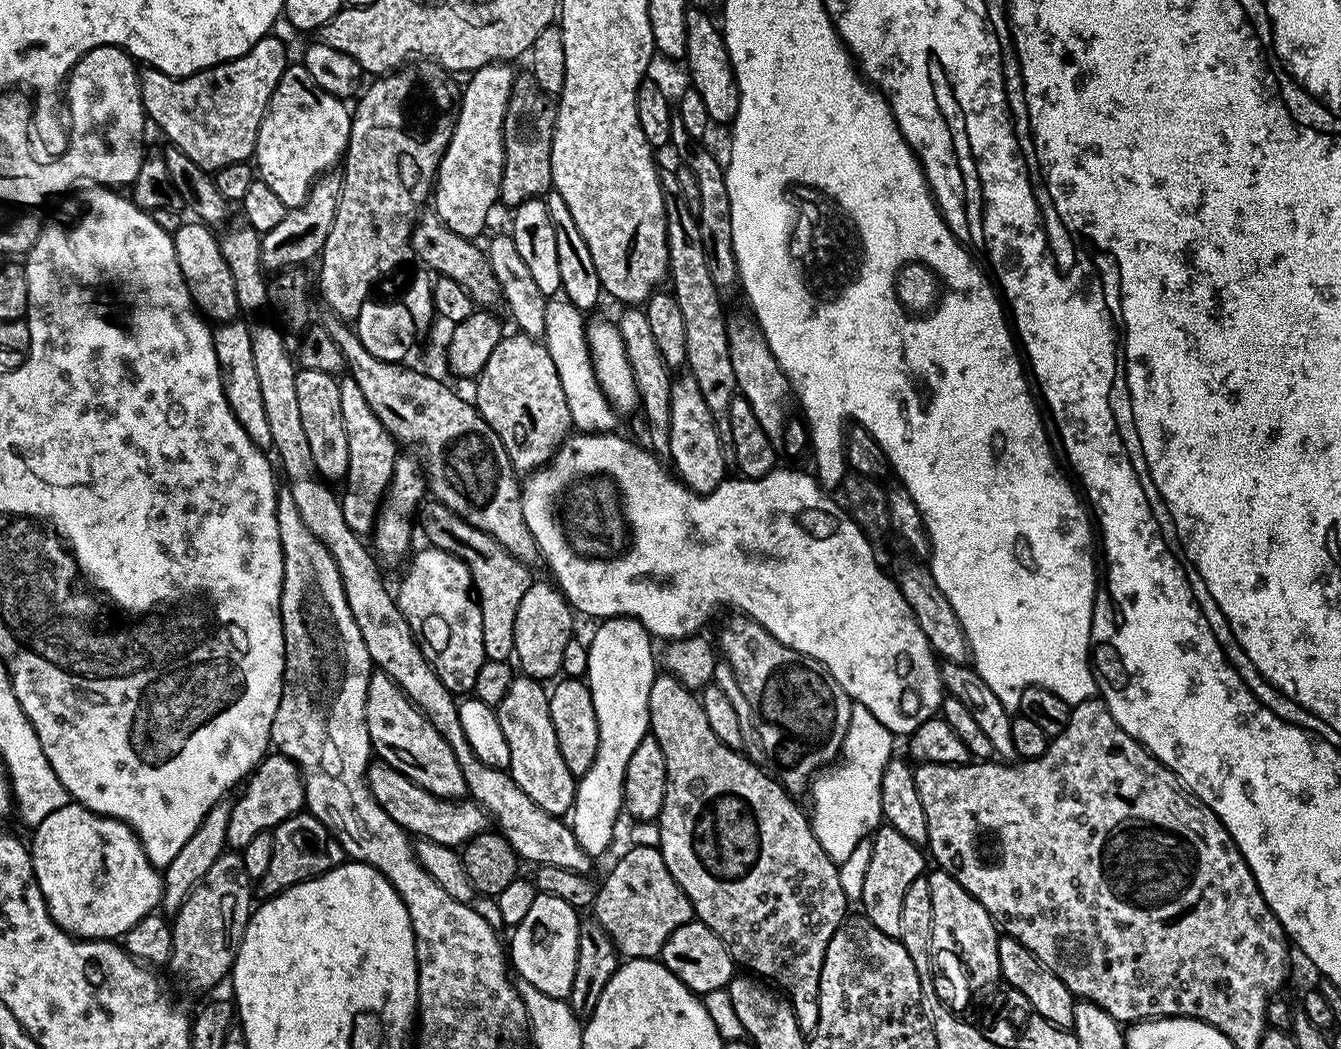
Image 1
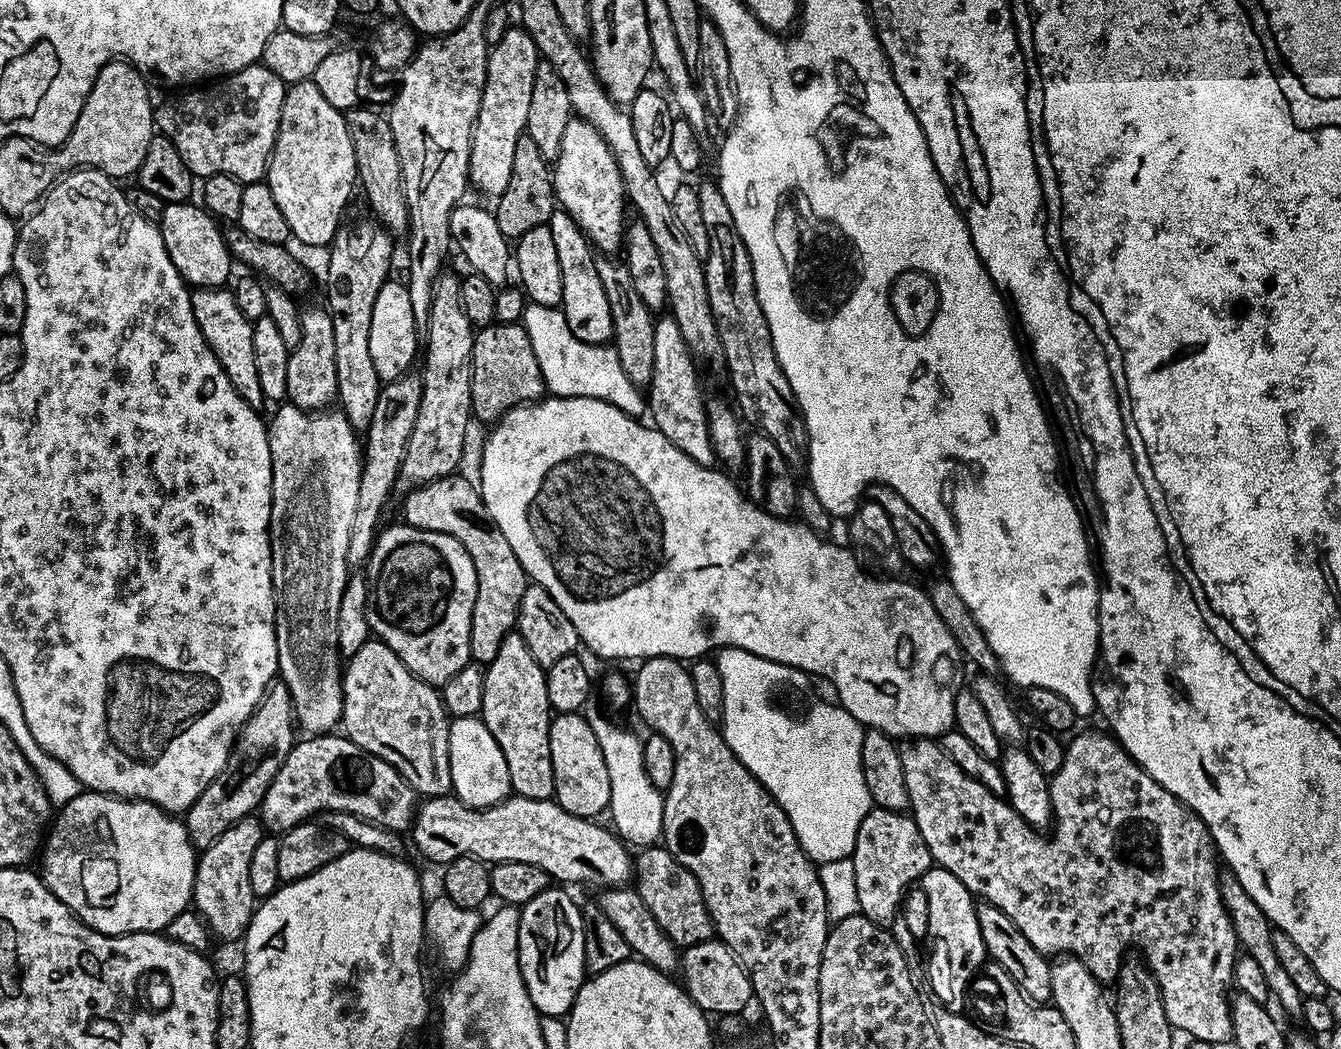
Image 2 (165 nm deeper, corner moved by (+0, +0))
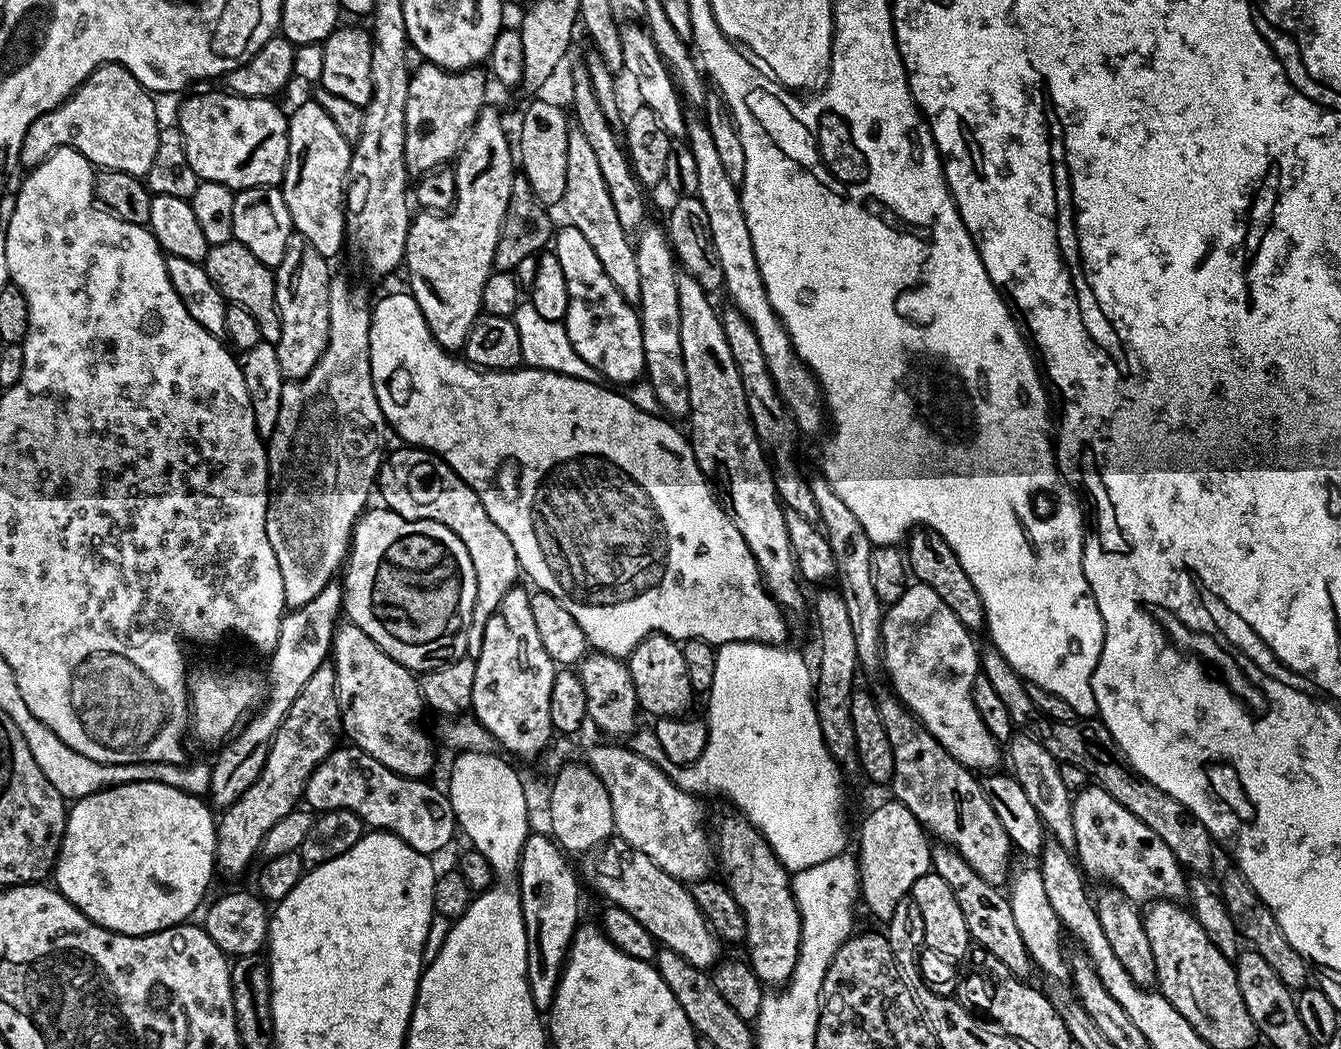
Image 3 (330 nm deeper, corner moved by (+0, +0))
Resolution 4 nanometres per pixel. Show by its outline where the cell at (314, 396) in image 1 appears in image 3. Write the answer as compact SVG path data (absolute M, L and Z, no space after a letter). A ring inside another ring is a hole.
M294 234L286 246L286 254L280 265L274 270L276 274L276 297L278 314L282 318L282 338L276 343L278 366L282 366L285 381L301 380L314 370L318 358L328 345L330 330L330 302L328 301L329 261L306 238Z

